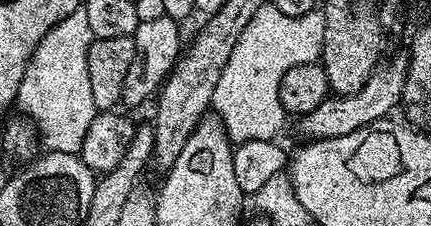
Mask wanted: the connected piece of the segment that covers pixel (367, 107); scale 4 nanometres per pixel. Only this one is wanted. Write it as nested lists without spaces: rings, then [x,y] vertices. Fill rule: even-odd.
[[[395,55],[391,60],[380,62],[376,66],[375,72],[369,77],[369,81],[361,87],[357,93],[352,95],[335,95],[321,101],[313,113],[298,116],[299,131],[304,136],[304,140],[312,139],[336,139],[345,137],[345,133],[353,133],[362,127],[370,128],[380,121],[386,120],[391,110],[397,108],[403,102],[403,90],[407,80],[408,56]]]

